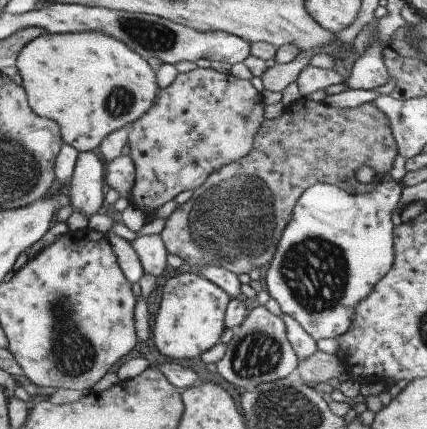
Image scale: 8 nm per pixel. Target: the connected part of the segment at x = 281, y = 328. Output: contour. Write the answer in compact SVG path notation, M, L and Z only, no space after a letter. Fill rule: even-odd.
M253 304L247 319L237 327L232 329L233 337L227 343L227 349L225 355L217 362L217 372L229 383L237 387L243 387L243 389L251 391L259 385L264 383L271 383L272 381L279 381L285 379L291 374L296 373L300 364L300 359L289 341L287 335L287 326L283 321L282 316L277 317L275 313L271 313L267 307Z

